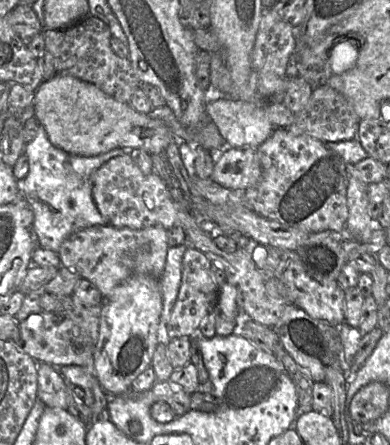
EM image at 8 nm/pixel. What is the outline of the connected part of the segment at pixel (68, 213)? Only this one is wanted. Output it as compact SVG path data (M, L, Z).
M39 125L34 139L24 149L24 154L29 161L29 172L26 178L20 181L21 197L27 202L34 213L34 231L36 233L36 246L58 252L61 244L71 234L95 225L107 225L107 220L100 214L92 197L92 174L103 164L127 154L121 148L112 149L96 156L79 156L70 154L56 146L48 139L45 129Z

